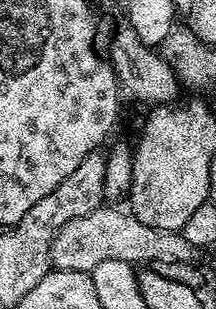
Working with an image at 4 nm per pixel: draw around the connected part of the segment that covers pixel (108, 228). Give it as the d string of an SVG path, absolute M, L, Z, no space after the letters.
M100 207L89 215L81 215L59 226L51 240L51 264L55 269L90 274L97 263L105 263L105 259L121 259L135 265L141 264L141 261L160 261L163 265L175 265L178 261L187 261L191 256L196 256L197 250L184 239L182 232L145 227L145 223L141 223L133 215L107 208Z

